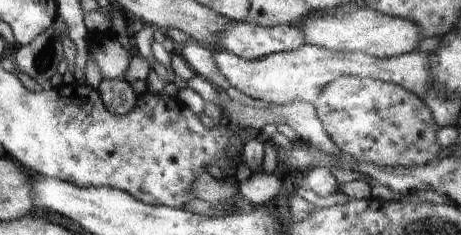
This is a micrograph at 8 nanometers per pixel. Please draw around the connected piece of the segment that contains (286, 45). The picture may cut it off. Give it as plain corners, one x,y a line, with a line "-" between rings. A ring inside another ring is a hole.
229,22
229,27
219,35
220,48
242,57
246,60
261,59
282,51
296,51
306,44
302,31
298,25
278,25
263,27
260,25
240,22

